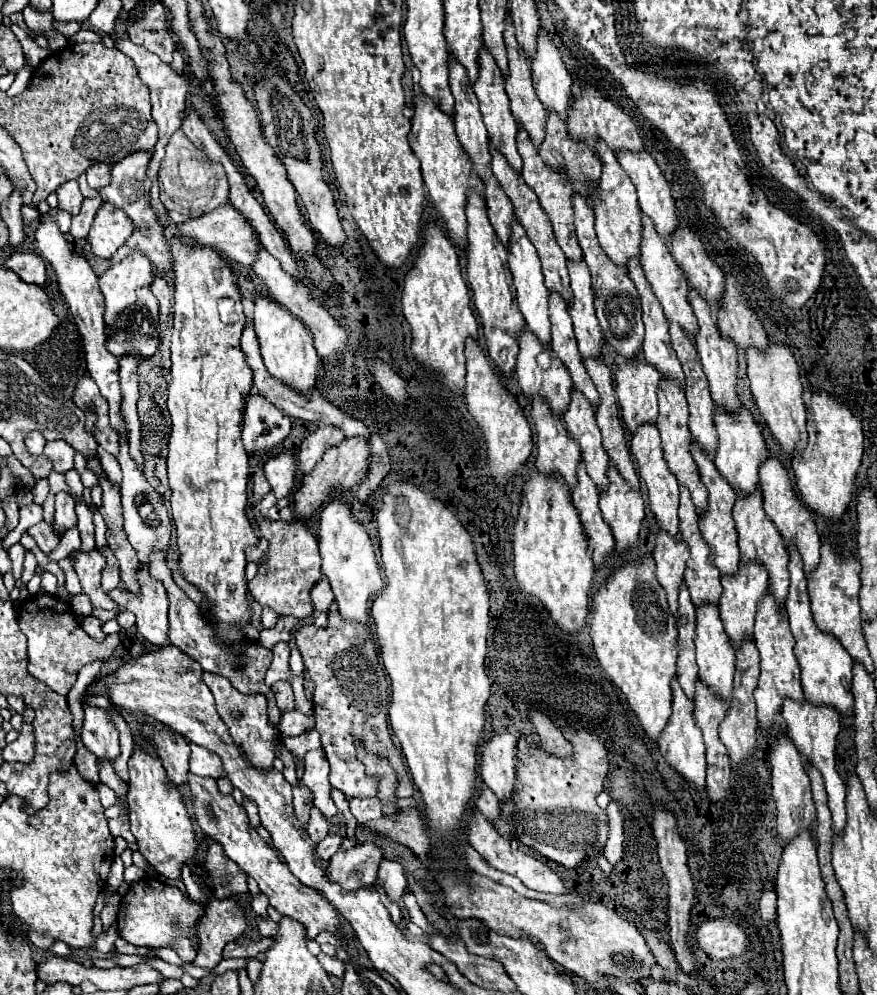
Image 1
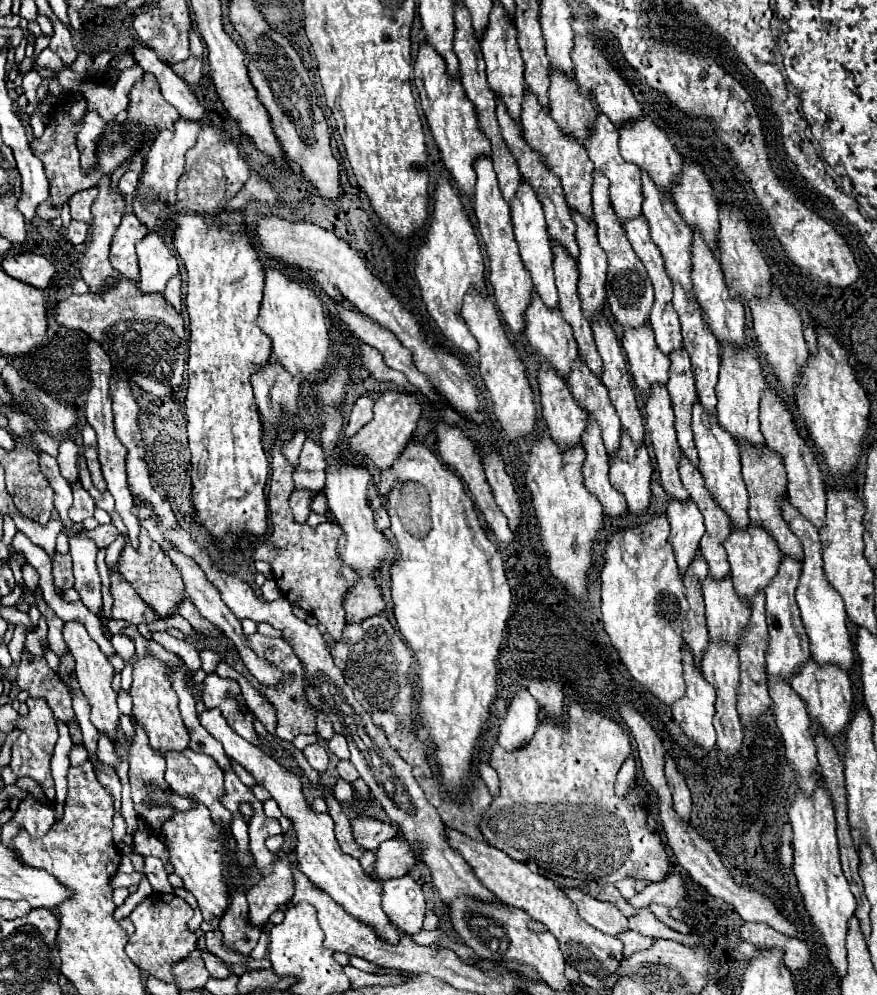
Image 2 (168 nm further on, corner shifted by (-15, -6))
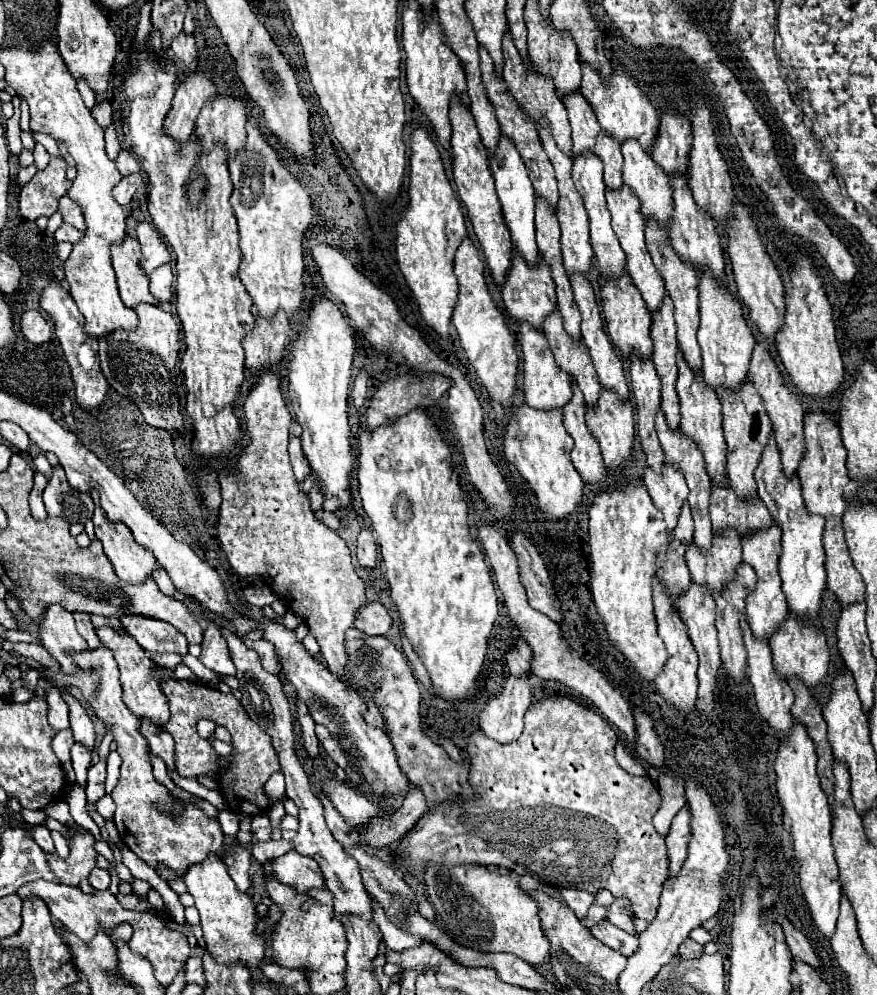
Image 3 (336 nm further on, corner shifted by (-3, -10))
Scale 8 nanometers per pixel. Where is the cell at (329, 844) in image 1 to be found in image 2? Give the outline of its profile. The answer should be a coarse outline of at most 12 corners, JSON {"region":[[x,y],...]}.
{"region":[[358,817],[352,833],[358,847],[376,851],[398,829],[378,819]]}

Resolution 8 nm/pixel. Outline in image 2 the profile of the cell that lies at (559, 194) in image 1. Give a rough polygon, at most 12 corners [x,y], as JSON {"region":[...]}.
{"region":[[532,93],[524,95],[528,145],[560,179],[568,207],[592,219],[594,167],[560,135]]}

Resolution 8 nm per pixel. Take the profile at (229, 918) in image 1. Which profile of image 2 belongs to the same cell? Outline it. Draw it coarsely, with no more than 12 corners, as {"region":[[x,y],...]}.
{"region":[[294,853],[274,863],[270,875],[248,891],[248,921],[268,923],[280,905],[292,899],[288,863]]}

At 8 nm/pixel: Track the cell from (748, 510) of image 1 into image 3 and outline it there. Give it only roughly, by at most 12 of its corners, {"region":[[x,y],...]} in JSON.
{"region":[[746,377],[716,389],[728,443],[726,471],[740,497],[756,495],[754,469],[772,423]]}

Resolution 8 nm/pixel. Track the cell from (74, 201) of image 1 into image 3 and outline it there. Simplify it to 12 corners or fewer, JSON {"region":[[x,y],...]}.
{"region":[[68,195],[60,199],[66,223],[80,231],[86,229],[84,213]]}

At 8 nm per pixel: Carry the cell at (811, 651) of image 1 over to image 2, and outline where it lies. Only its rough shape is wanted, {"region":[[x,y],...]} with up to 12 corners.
{"region":[[792,505],[804,549],[796,601],[812,659],[850,673],[854,647],[840,595],[824,579],[822,541]]}

